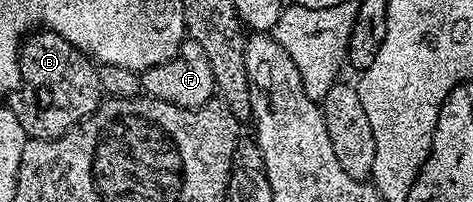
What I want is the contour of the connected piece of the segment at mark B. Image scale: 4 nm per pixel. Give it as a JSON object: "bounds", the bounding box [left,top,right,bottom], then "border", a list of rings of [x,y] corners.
{"bounds":[19,29,104,139],"border":[[[43,29],[38,33],[32,34],[30,38],[24,42],[23,46],[19,49],[19,74],[21,76],[22,82],[25,84],[25,87],[28,87],[29,90],[35,91],[35,100],[31,103],[31,108],[27,111],[27,119],[22,120],[23,128],[27,131],[28,136],[32,139],[56,139],[61,137],[68,131],[70,127],[75,127],[82,119],[87,119],[98,109],[101,100],[104,98],[103,86],[99,80],[99,67],[96,66],[94,62],[88,56],[84,55],[83,52],[78,51],[77,48],[69,45],[67,41],[60,35],[53,33],[52,31]]]}

